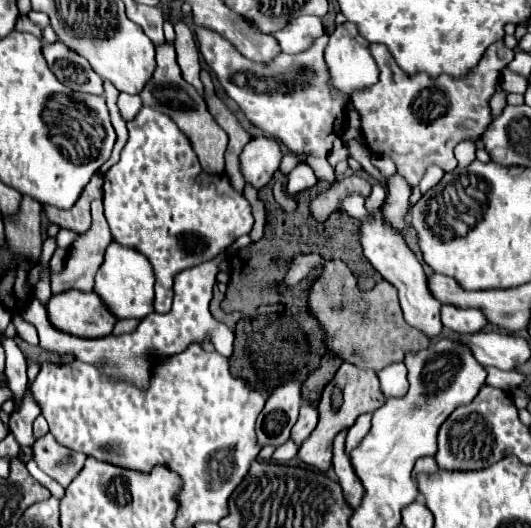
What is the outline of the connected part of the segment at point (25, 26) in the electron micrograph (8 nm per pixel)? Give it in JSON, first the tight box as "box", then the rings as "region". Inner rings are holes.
{"box":[16,16,42,40],"region":[[[20,16],[20,18],[18,18],[16,30],[20,30],[20,32],[30,32],[30,34],[34,34],[34,36],[38,36],[38,38],[42,40],[42,28],[36,26],[36,24],[32,24],[26,16]]]}

